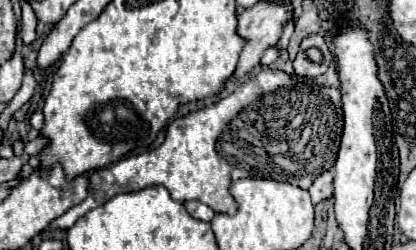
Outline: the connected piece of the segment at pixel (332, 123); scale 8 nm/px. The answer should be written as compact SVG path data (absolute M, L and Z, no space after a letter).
M263 69L243 81L225 99L173 119L167 127L165 141L157 149L123 157L115 165L95 171L89 177L91 187L87 199L51 221L45 233L53 229L69 229L77 217L113 195L141 191L151 185L163 185L175 201L183 203L197 199L209 205L215 213L225 215L237 211L237 204L229 193L233 179L275 179L309 189L317 175L335 165L341 131L343 115L341 93L337 87L303 83L295 81L295 77L285 71Z

